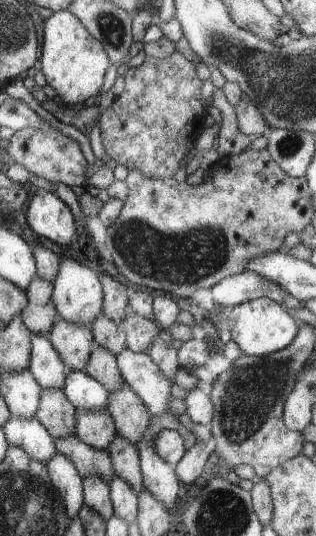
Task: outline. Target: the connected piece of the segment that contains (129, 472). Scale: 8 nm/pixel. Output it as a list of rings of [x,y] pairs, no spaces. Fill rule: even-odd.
[[[116,435],[112,447],[108,449],[112,462],[114,463],[114,471],[116,477],[121,477],[140,495],[143,487],[143,477],[140,469],[138,446],[130,445],[130,441],[126,441],[124,437]]]

